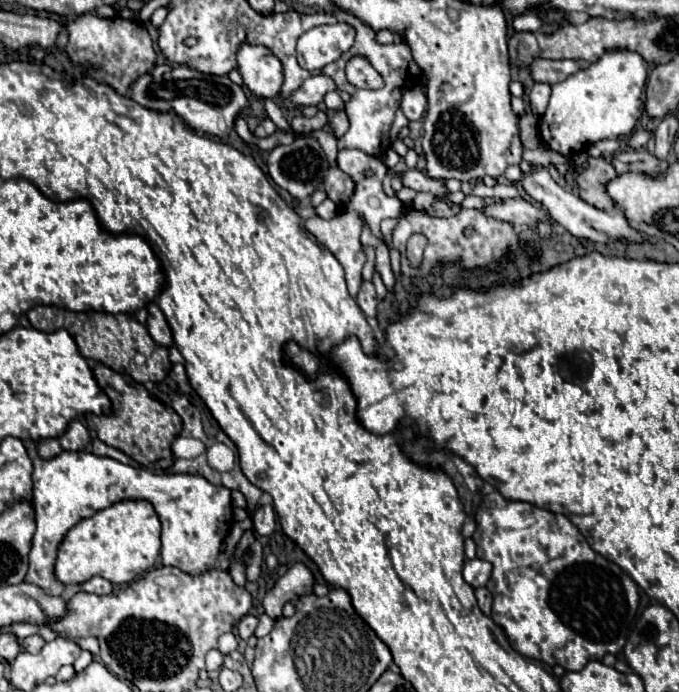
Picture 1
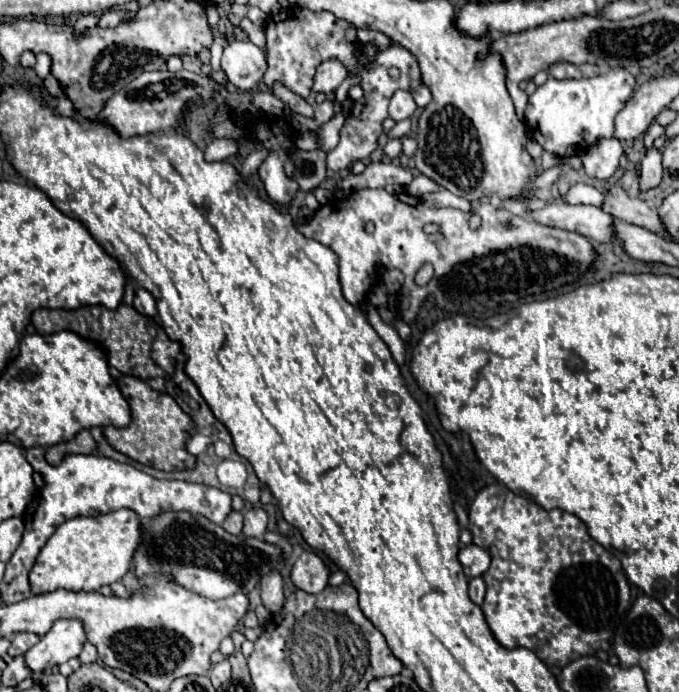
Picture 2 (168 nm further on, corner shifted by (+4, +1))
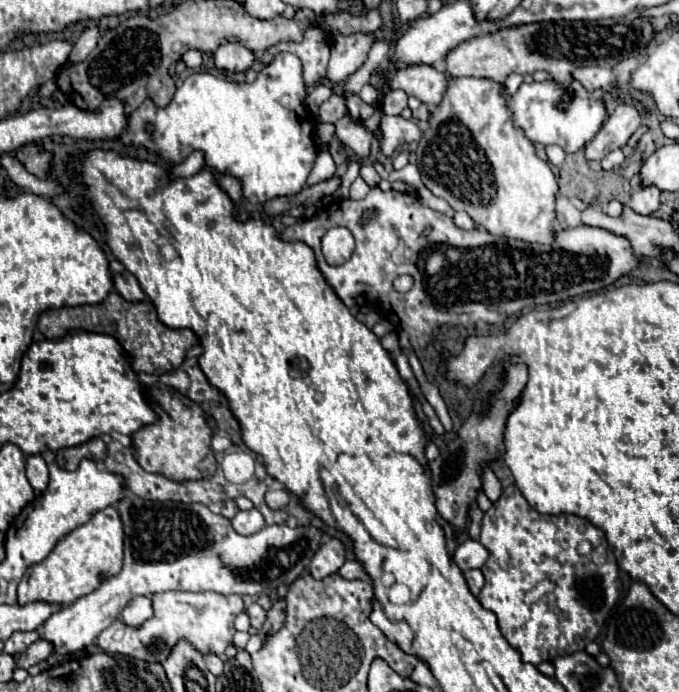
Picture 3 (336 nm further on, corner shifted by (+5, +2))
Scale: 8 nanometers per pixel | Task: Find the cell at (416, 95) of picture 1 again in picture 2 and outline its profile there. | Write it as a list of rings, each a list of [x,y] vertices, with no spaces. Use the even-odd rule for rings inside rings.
[[[397,90],[391,98],[391,104],[389,104],[389,116],[399,122],[399,120],[405,120],[405,118],[411,118],[413,112],[417,110],[417,104],[411,96],[411,92],[405,92],[405,90]]]

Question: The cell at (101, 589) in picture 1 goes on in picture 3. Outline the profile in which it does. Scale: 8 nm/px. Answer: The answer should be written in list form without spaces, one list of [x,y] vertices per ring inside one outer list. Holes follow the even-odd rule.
[[[136,597],[132,599],[124,611],[122,611],[122,621],[130,627],[140,627],[144,621],[148,621],[154,615],[152,611],[152,599],[150,597]]]

